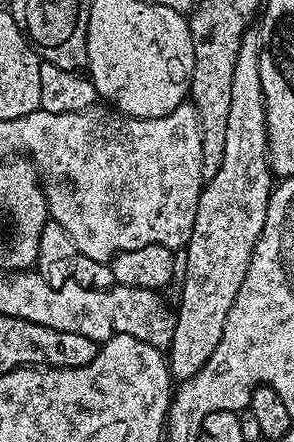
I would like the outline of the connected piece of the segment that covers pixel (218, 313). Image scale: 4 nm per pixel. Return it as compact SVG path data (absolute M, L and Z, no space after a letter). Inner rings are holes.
M251 28L240 40L240 52L236 52L236 73L232 76L232 105L228 112L228 129L224 145L224 160L216 176L202 187L202 195L196 208L196 224L192 224L190 243L184 248L186 254L186 279L182 282L182 295L178 298L178 315L172 318L172 335L168 347L170 377L185 380L196 376L208 364L220 336L224 336L224 320L228 320L228 308L244 284L252 252L262 235L264 220L268 212L270 192L276 185L275 175L270 169L268 152L268 128L266 127L266 101L264 88L260 84L260 48L262 35Z

